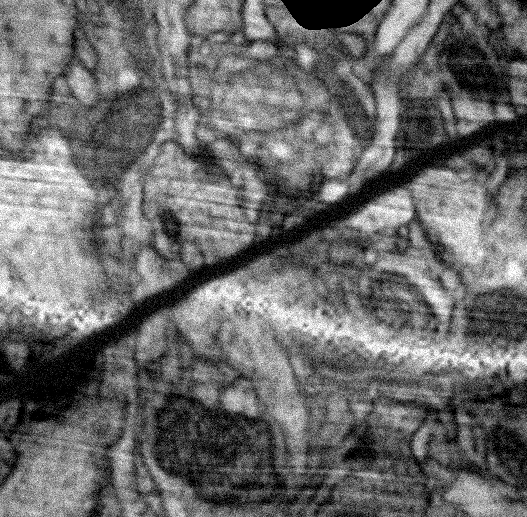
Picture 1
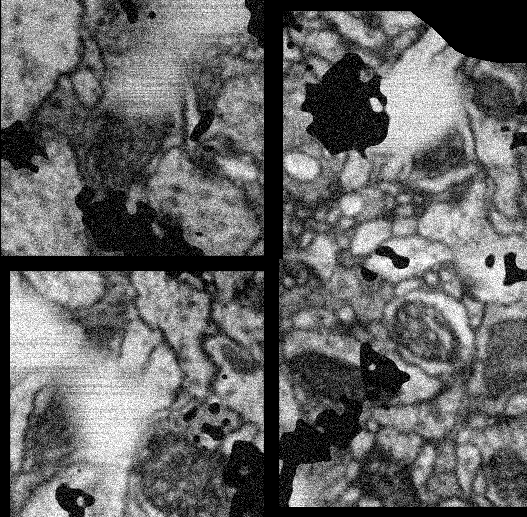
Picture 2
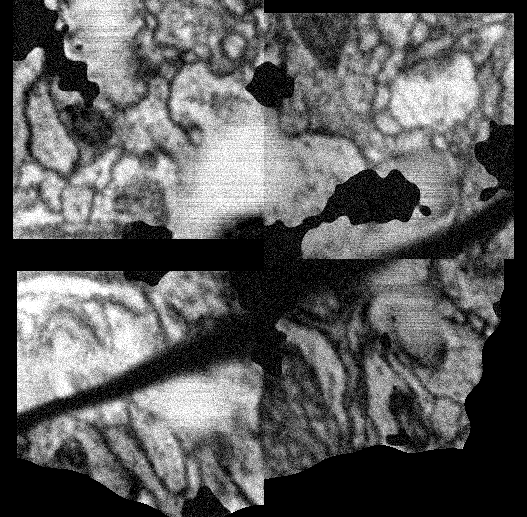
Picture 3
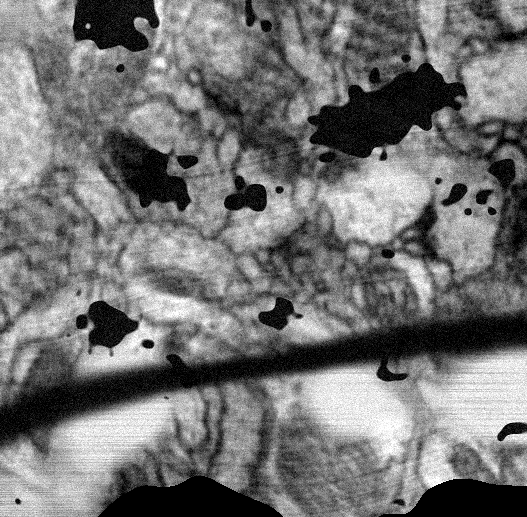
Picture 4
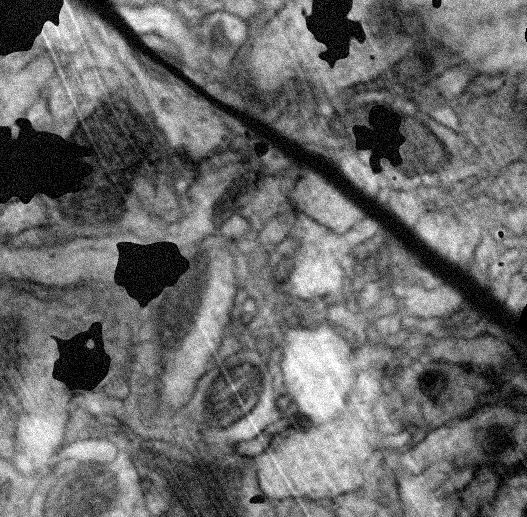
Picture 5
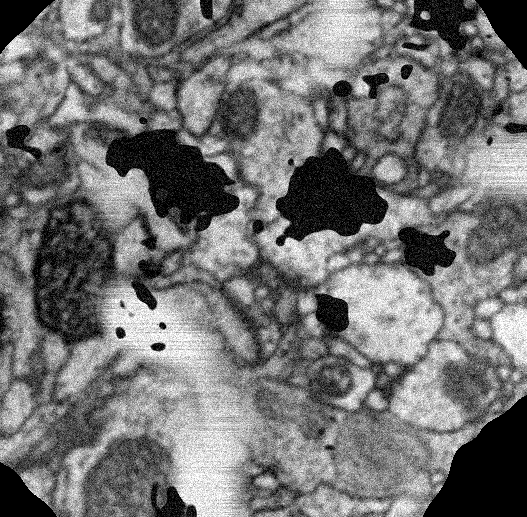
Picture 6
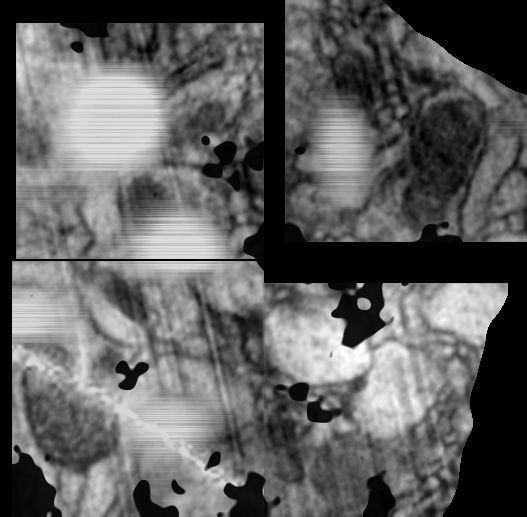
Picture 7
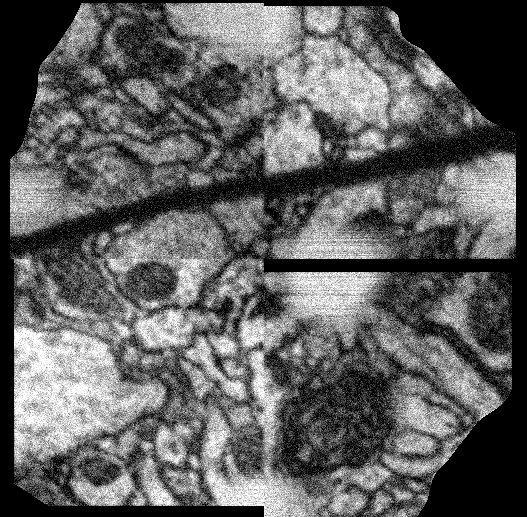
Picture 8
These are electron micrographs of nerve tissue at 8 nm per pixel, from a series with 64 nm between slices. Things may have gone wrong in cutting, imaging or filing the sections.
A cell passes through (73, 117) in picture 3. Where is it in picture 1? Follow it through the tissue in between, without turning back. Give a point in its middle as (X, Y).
(185, 197)

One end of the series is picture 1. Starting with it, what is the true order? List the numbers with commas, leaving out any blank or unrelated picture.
1, 2, 5, 8, 4, 7, 6, 3

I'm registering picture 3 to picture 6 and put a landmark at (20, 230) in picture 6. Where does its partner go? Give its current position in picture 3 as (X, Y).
(58, 392)

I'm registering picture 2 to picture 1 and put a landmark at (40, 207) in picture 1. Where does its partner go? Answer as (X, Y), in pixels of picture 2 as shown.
(45, 213)

